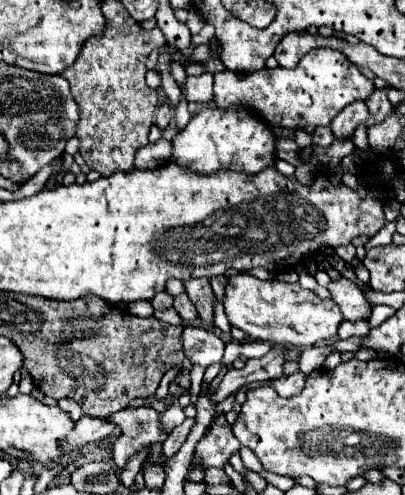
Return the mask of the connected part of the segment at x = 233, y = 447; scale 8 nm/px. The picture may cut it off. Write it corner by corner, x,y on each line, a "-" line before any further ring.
217,416
207,430
207,434
195,446
195,458
191,462
191,470
201,468
225,468
229,458
239,452
239,440
233,436
229,422
225,416

